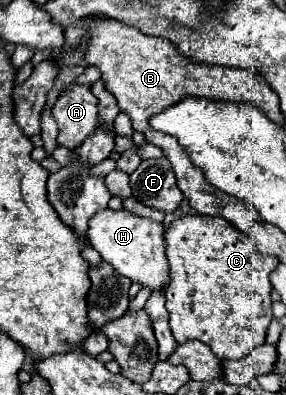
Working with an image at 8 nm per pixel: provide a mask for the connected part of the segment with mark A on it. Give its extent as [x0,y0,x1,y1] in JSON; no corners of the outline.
[52,84,98,146]

